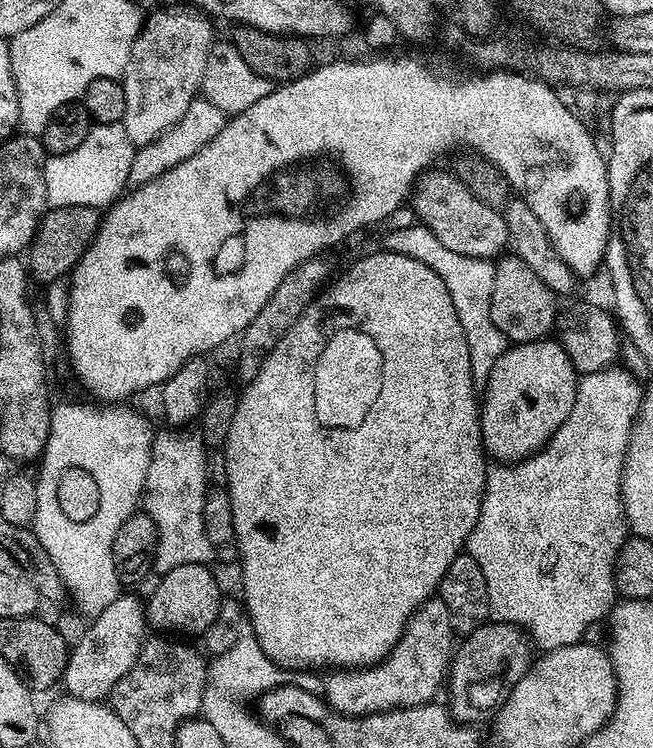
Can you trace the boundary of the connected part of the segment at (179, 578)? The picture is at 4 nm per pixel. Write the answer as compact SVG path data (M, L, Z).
M186 563L163 573L150 598L144 604L145 621L151 628L164 630L166 634L203 635L217 620L224 594L221 594L218 582L207 565Z

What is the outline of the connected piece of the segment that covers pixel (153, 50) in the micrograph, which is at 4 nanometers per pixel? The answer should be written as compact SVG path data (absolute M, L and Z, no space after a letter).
M185 6L160 8L139 25L122 77L126 94L122 123L137 148L145 148L171 131L182 114L190 110L190 102L201 95L208 59L218 40L211 23L205 13Z

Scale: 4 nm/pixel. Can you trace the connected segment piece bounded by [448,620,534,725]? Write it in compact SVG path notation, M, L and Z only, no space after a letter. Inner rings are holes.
M492 620L484 623L472 633L469 633L461 645L457 645L448 668L448 683L450 682L450 702L448 701L449 715L457 723L478 724L485 718L485 712L470 700L472 686L490 679L493 675L503 675L509 662L524 660L526 648L534 648L533 641L523 629L504 621Z

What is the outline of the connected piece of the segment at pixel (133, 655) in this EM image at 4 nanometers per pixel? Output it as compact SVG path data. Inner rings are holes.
M108 606L106 610L93 617L90 622L92 624L81 636L78 644L71 647L62 684L75 700L87 703L105 701L111 695L114 685L136 664L139 653L134 651L132 642L122 642L116 614L118 612Z

